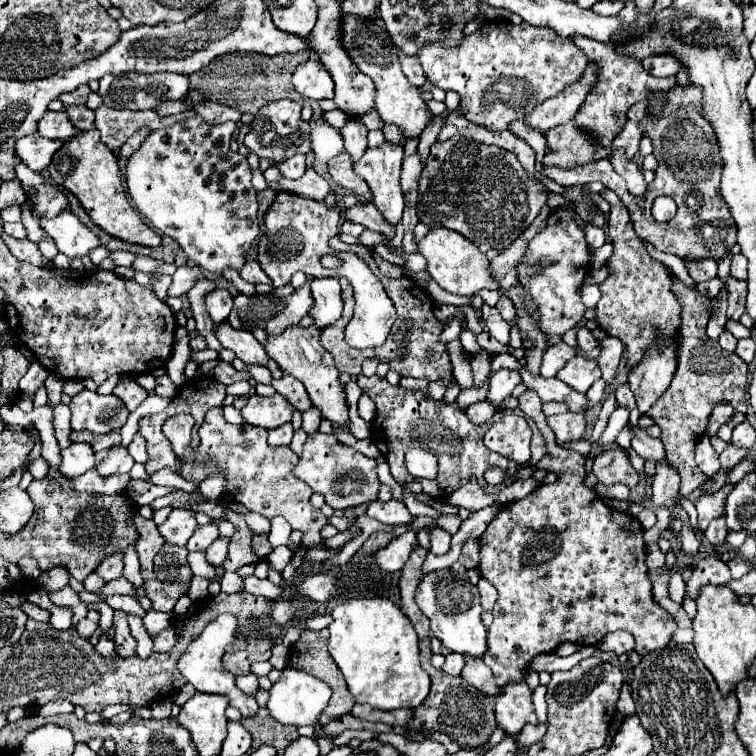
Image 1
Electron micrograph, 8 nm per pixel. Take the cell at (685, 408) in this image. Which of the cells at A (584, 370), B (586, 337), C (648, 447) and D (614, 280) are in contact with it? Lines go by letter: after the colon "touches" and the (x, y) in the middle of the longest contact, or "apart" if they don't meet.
A: apart
B: apart
C: touches (662, 447)
D: touches (676, 299)

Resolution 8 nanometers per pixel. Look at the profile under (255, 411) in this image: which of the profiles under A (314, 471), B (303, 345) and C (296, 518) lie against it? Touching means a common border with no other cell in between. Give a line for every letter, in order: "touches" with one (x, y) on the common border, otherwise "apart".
A: apart
B: apart
C: touches (256, 425)

